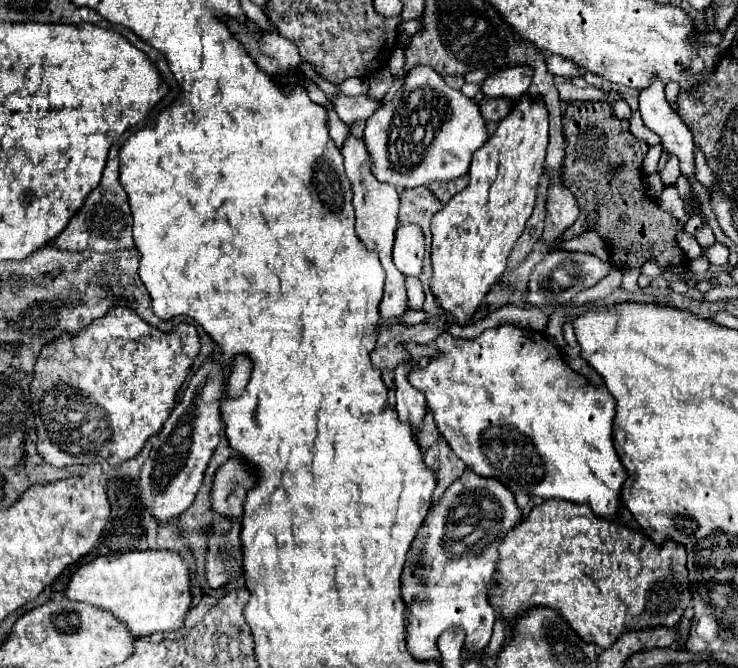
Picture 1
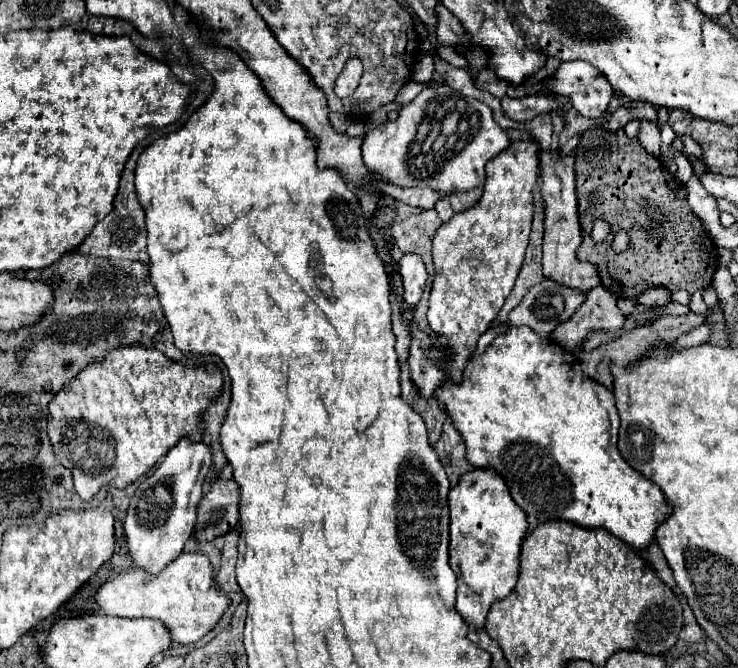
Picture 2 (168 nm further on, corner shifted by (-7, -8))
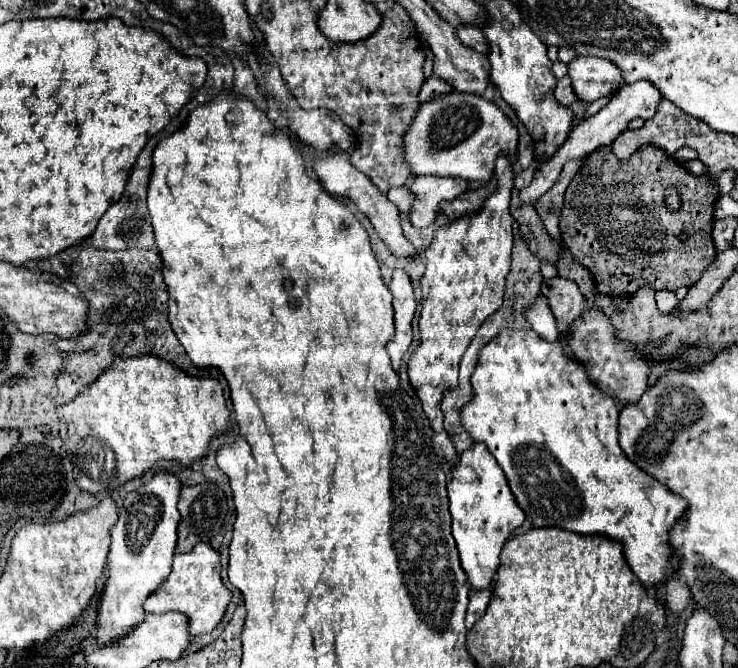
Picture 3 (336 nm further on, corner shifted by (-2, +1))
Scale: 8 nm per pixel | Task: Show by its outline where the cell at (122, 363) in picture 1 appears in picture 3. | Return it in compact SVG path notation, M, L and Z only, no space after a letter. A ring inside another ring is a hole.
M116 355L114 363L74 401L58 405L56 415L60 439L74 465L76 485L88 493L120 487L156 469L162 461L192 465L206 455L210 439L226 431L230 421L226 397L216 377L186 373L156 355Z

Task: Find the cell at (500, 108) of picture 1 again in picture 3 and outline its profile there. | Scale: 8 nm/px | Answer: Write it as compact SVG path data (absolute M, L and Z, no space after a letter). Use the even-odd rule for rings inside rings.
M562 77L562 79L558 81L558 87L554 89L554 97L556 97L558 103L564 105L564 107L568 107L572 101L576 101L576 95L574 95L574 91L572 91L572 87L570 87L570 79L568 79L568 77Z

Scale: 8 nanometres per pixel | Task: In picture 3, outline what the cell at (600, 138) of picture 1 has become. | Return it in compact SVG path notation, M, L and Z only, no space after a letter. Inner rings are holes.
M604 145L586 155L578 175L574 175L570 181L570 187L564 195L560 231L572 255L594 275L598 293L610 297L628 297L644 285L650 285L656 291L676 291L678 287L694 285L716 257L716 247L712 243L712 213L716 197L718 189L704 175L696 177L688 173L682 165L678 165L676 159L656 145L644 145L628 159L618 159L612 149ZM668 187L674 187L682 201L676 211L668 209L666 205ZM680 233L688 235L686 241L680 239Z

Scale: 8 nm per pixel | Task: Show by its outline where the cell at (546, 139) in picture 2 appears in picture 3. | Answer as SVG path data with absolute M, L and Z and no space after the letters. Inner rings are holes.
M552 277L542 281L542 295L548 297L550 307L554 311L554 317L558 321L560 339L564 341L564 335L568 331L568 323L572 323L586 307L586 297L580 293L578 285L564 277Z

